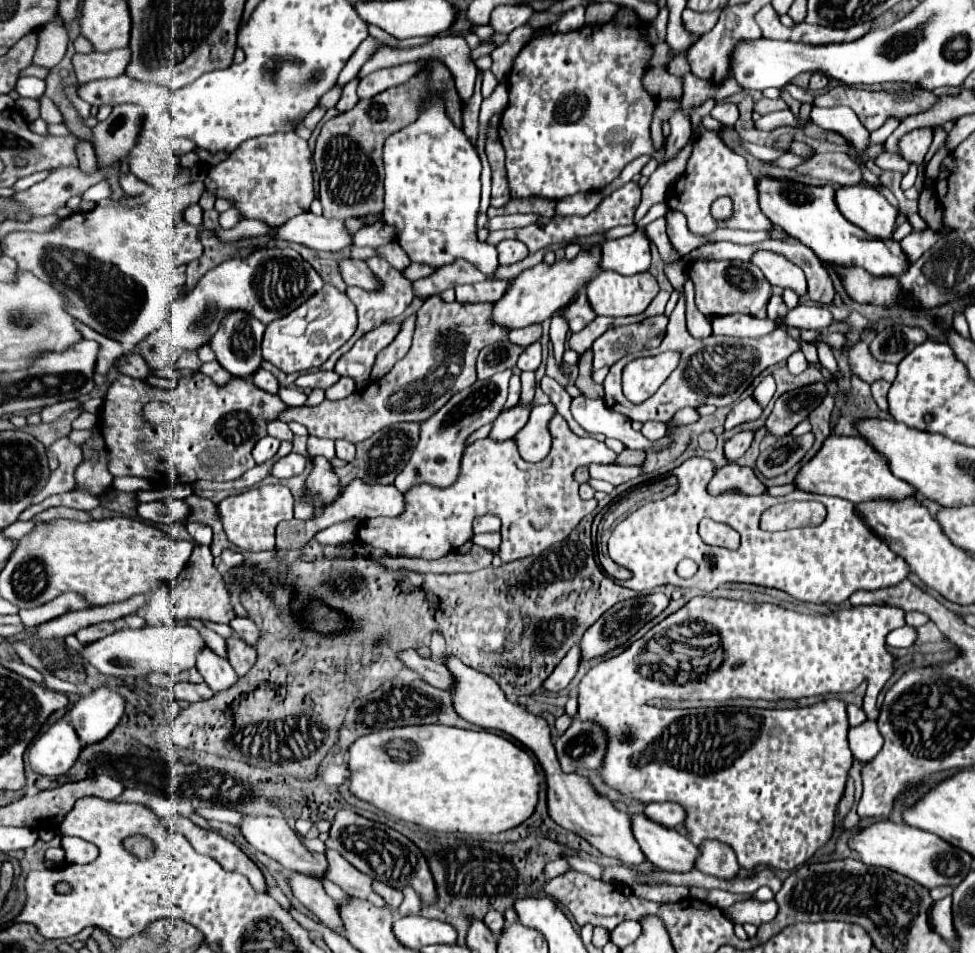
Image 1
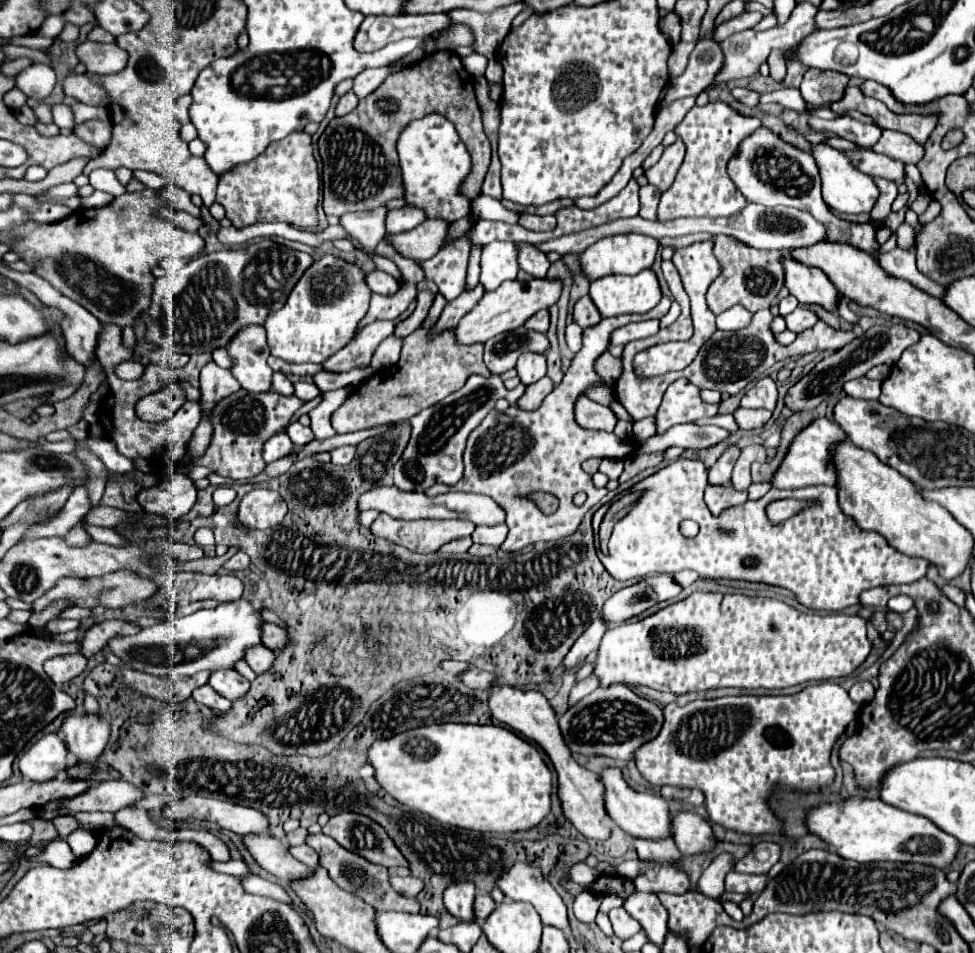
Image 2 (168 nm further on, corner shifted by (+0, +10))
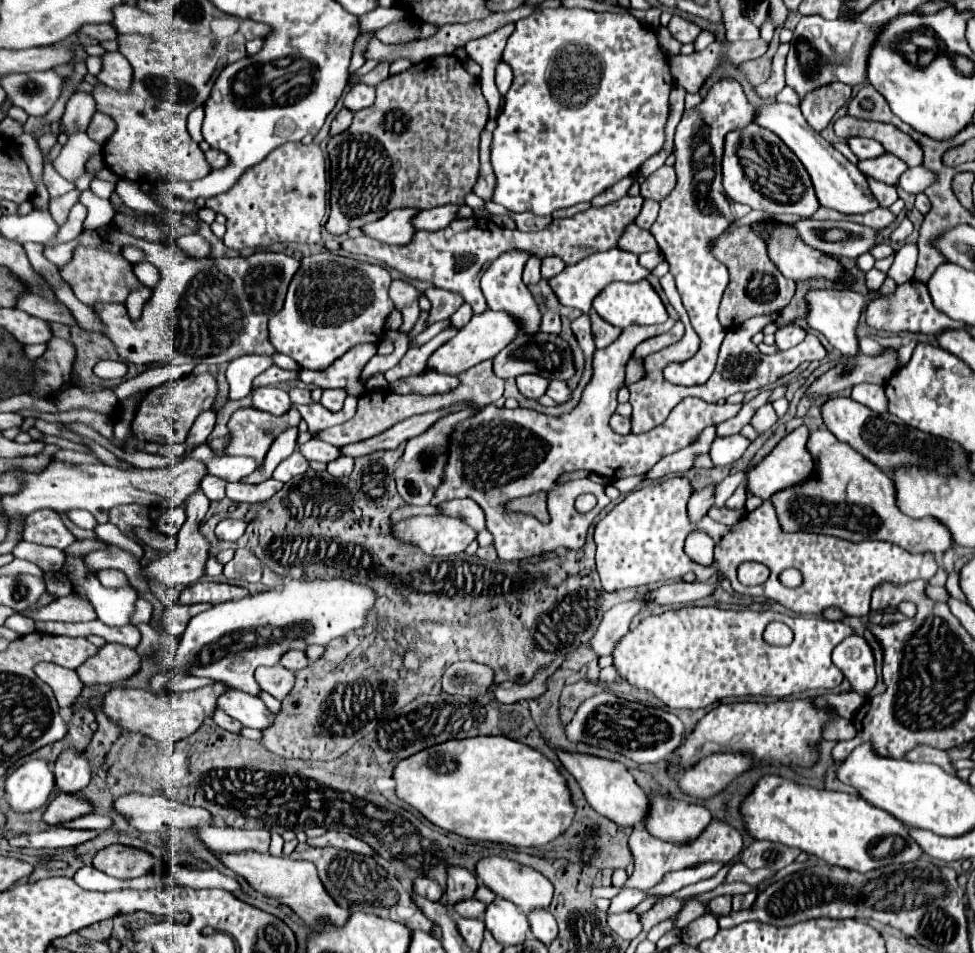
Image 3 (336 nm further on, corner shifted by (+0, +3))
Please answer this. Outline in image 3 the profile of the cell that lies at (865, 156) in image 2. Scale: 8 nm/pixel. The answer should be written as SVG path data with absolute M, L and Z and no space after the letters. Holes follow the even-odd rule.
M914 167L914 169L908 169L902 177L900 177L900 187L906 189L908 193L922 193L924 189L928 189L932 183L936 183L936 175L926 169L926 167Z

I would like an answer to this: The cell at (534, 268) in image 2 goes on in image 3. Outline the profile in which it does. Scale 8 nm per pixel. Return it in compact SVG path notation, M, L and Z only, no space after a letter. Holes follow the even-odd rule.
M532 257L528 259L528 263L524 265L524 273L522 273L522 279L526 285L534 285L538 283L542 277L540 277L540 259Z

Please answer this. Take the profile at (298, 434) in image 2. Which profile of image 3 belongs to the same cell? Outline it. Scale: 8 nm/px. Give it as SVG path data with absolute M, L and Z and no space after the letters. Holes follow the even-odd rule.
M310 439L308 443L304 443L304 447L300 447L300 453L308 459L308 461L322 461L322 463L330 463L332 459L338 459L340 447L328 445L320 439Z

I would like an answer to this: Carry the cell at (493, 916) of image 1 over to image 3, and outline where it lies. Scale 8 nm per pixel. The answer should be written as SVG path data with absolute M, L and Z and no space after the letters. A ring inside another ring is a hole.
M464 899L464 901L458 901L454 905L454 911L460 915L460 917L482 917L484 915L484 903L480 903L478 899Z

